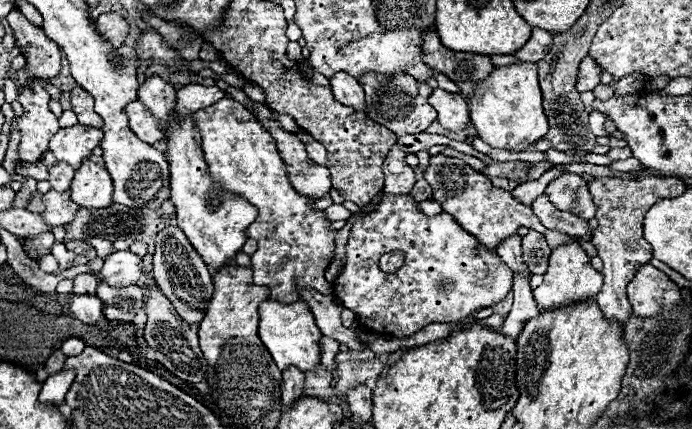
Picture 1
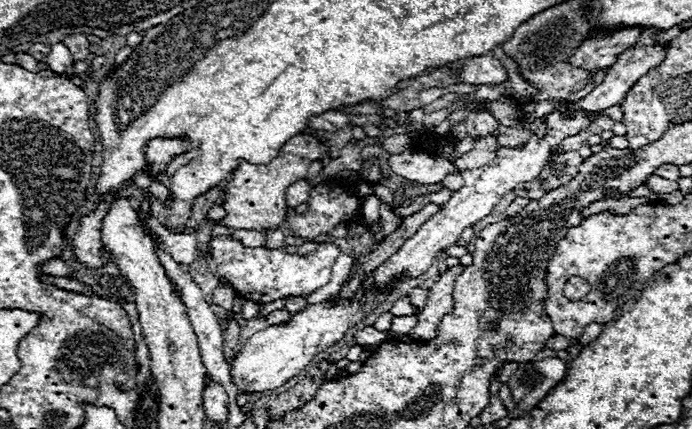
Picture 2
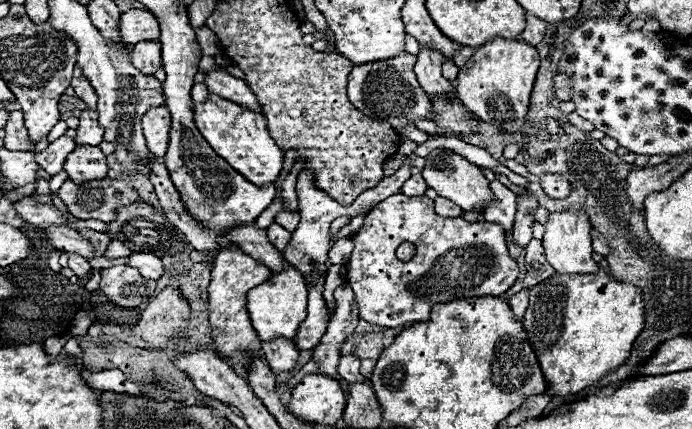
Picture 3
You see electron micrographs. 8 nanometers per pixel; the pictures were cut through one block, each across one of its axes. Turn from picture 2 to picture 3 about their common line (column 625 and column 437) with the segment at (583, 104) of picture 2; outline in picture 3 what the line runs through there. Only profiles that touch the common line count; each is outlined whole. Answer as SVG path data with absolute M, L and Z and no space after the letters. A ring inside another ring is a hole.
M420 48L420 54L418 54L418 62L414 66L414 72L416 72L416 78L420 82L420 86L424 88L426 94L430 96L450 96L450 94L456 94L456 88L452 86L452 82L448 82L444 76L442 76L442 62L446 58L442 54L438 54L436 50L430 50L430 48Z

